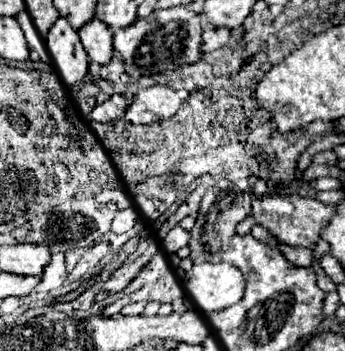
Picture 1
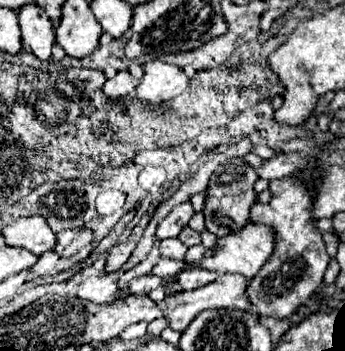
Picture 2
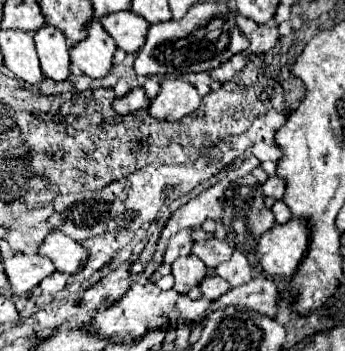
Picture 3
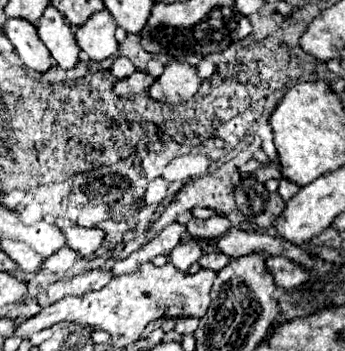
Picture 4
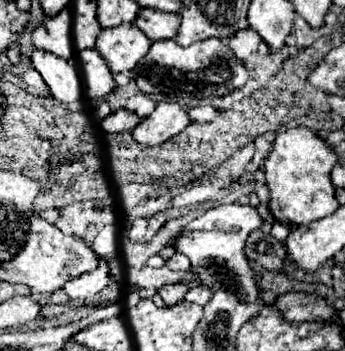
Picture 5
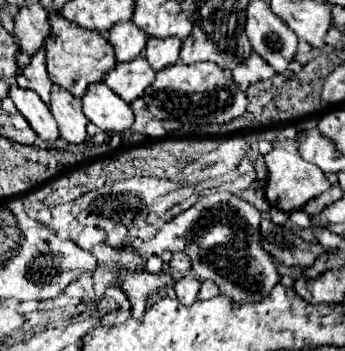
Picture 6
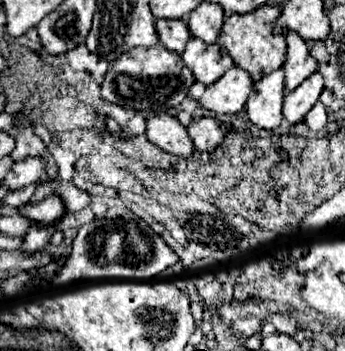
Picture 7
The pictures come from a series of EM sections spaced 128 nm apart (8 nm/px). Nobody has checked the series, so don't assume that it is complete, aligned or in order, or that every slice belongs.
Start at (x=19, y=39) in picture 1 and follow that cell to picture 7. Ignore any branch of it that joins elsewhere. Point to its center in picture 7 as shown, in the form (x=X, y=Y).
(x=295, y=106)

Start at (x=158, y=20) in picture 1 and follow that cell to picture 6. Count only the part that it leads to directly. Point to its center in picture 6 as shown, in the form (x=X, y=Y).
(x=204, y=93)

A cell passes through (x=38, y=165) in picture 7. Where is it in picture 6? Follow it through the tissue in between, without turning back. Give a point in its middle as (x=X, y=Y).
(x=319, y=150)

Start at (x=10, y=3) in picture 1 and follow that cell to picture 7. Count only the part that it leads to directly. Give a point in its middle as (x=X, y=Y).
(x=298, y=64)

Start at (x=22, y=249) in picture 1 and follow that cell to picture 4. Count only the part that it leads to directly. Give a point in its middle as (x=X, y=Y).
(x=85, y=241)

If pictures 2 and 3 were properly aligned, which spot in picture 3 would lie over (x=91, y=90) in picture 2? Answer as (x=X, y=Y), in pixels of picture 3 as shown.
(x=102, y=102)

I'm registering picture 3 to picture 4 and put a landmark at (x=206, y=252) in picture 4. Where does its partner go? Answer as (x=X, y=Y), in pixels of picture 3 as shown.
(x=204, y=275)

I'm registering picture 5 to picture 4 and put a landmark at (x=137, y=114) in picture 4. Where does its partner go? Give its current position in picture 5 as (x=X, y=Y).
(x=118, y=149)

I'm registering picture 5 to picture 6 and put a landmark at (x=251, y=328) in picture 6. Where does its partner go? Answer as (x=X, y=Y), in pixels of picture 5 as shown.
(x=243, y=335)

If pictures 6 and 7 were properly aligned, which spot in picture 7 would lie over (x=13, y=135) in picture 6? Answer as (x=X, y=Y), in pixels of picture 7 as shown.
(x=329, y=116)

